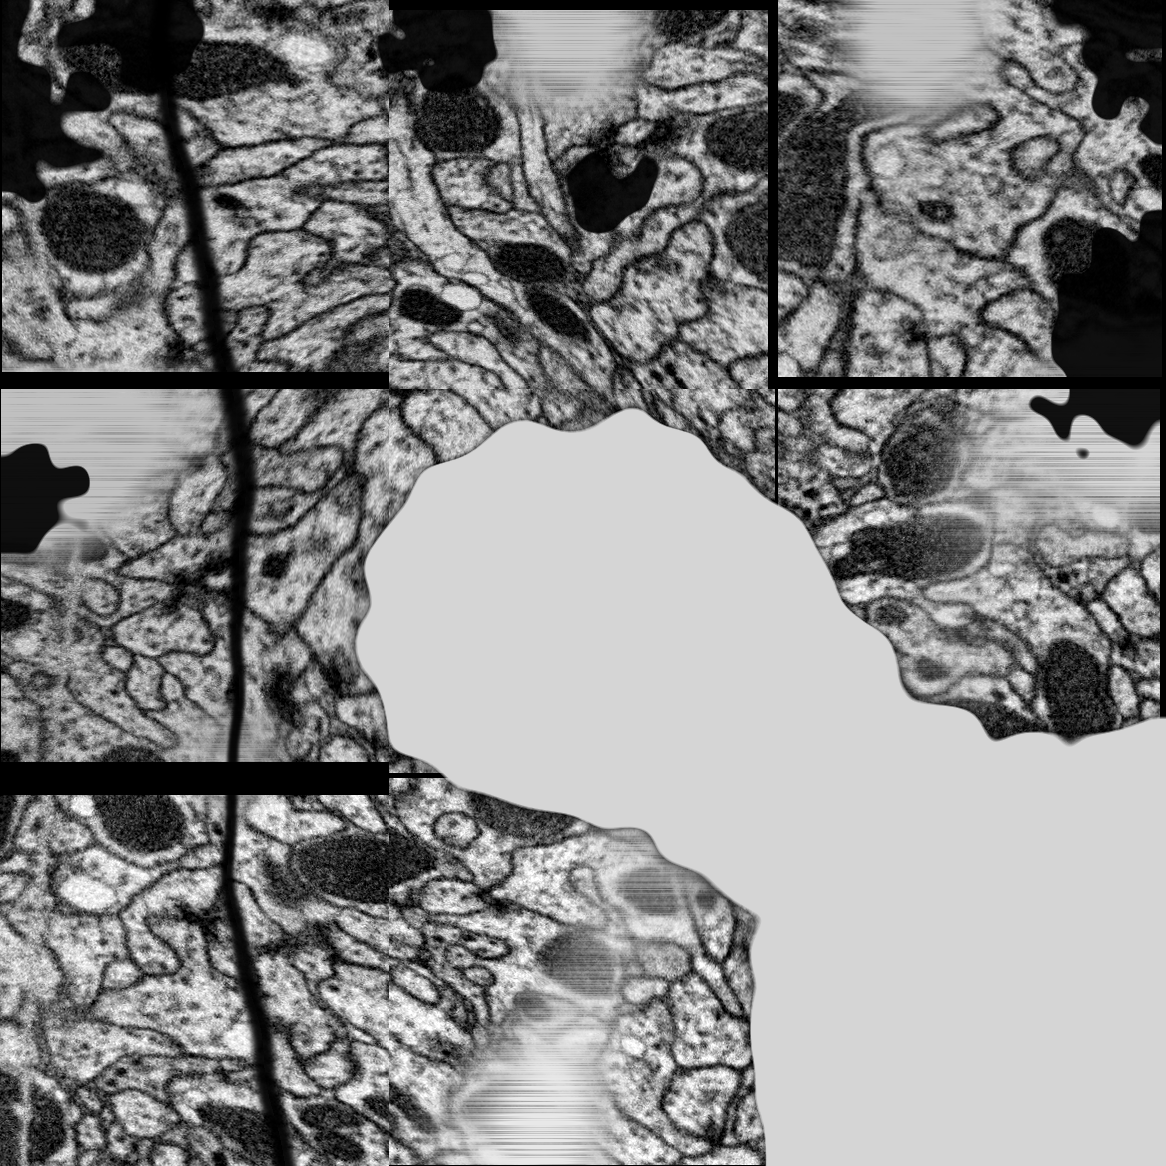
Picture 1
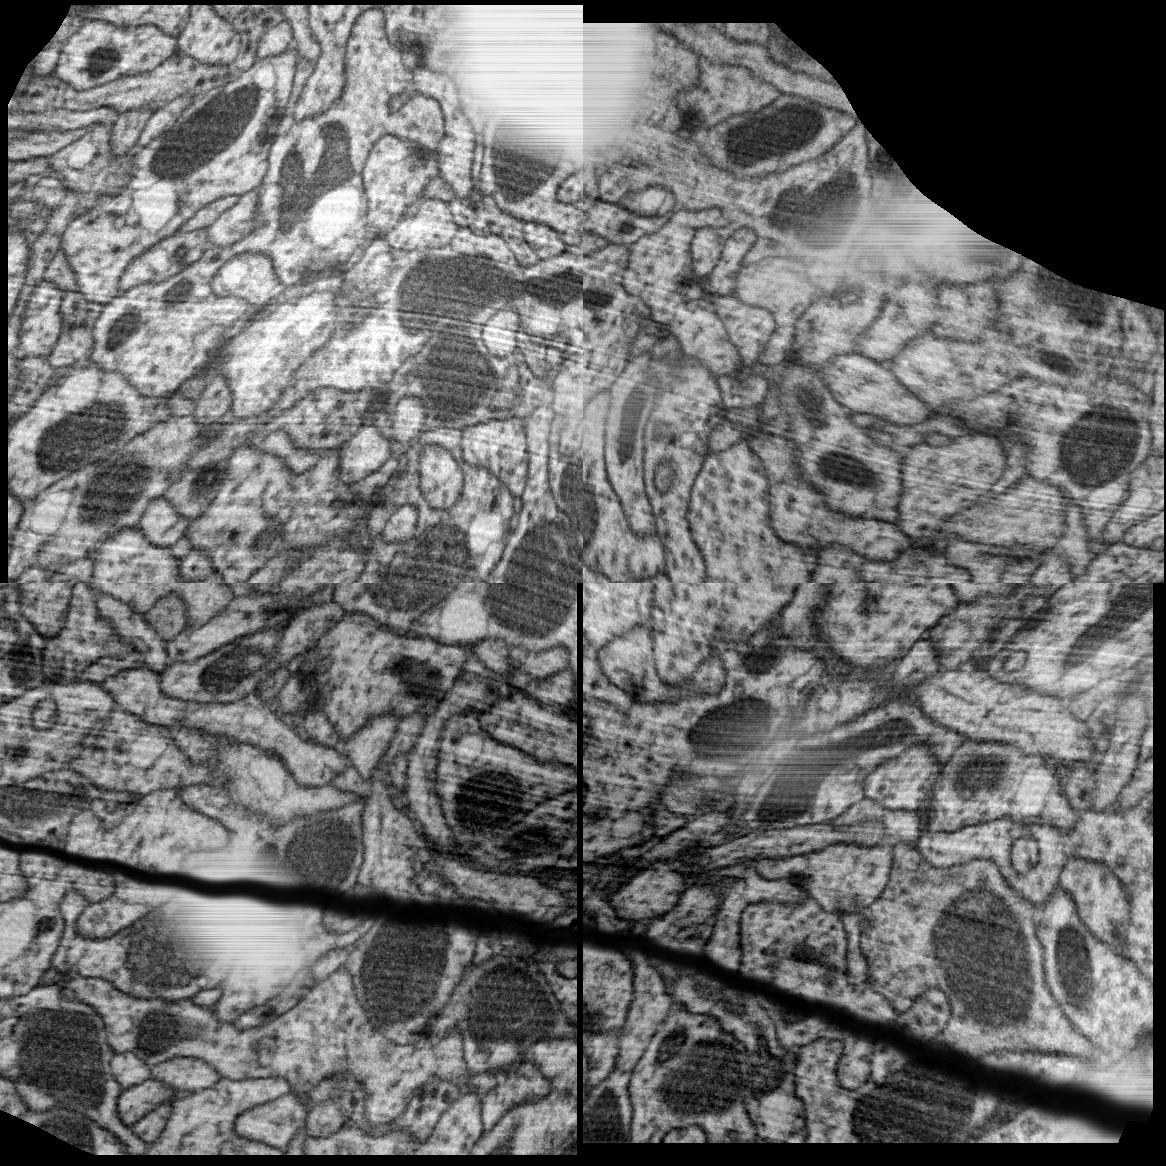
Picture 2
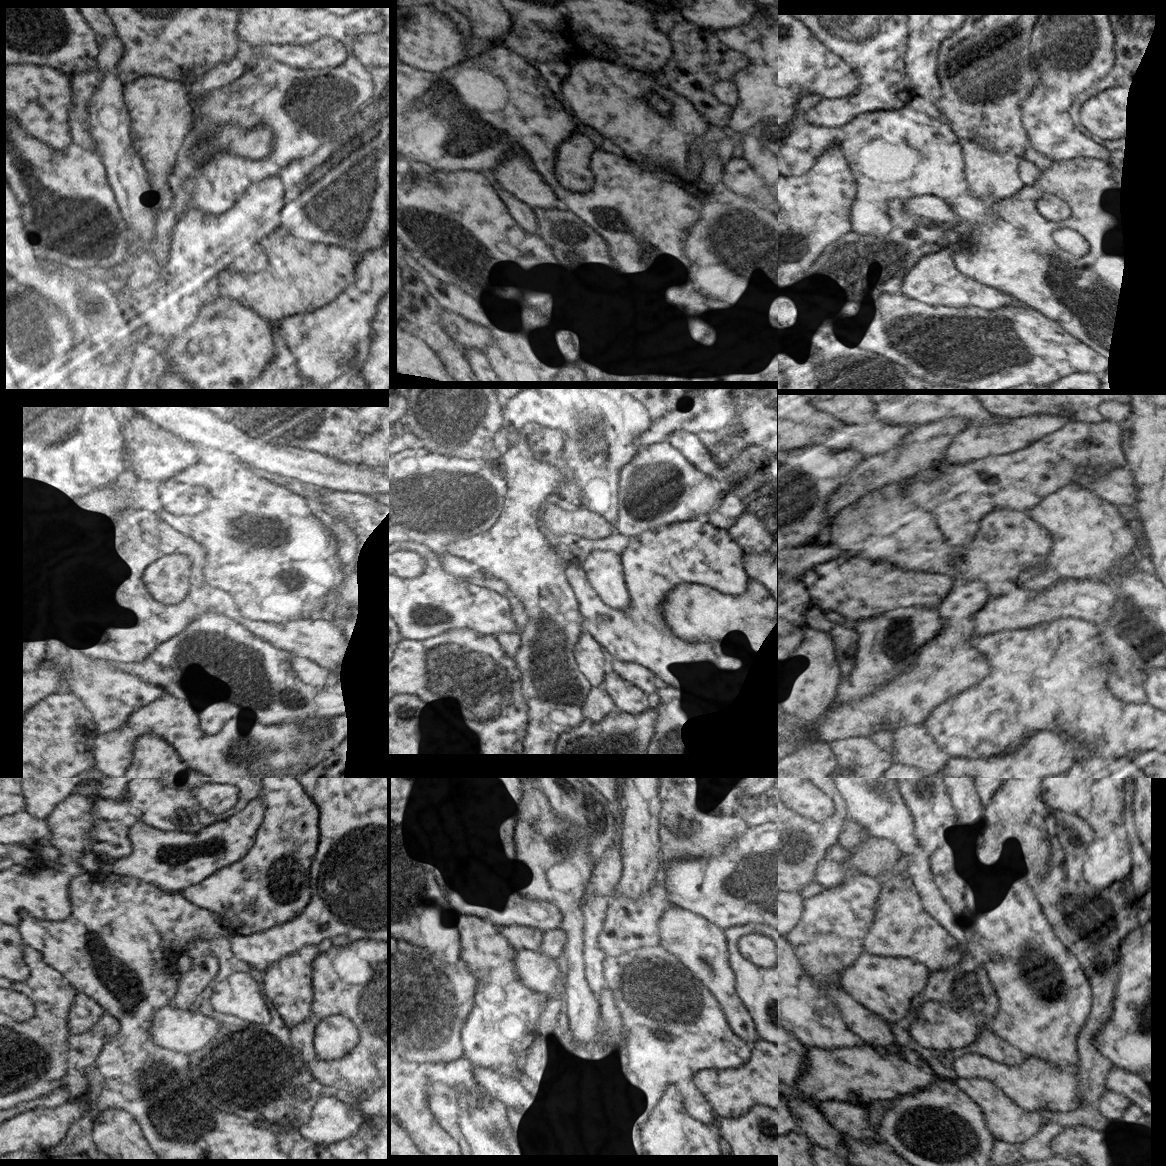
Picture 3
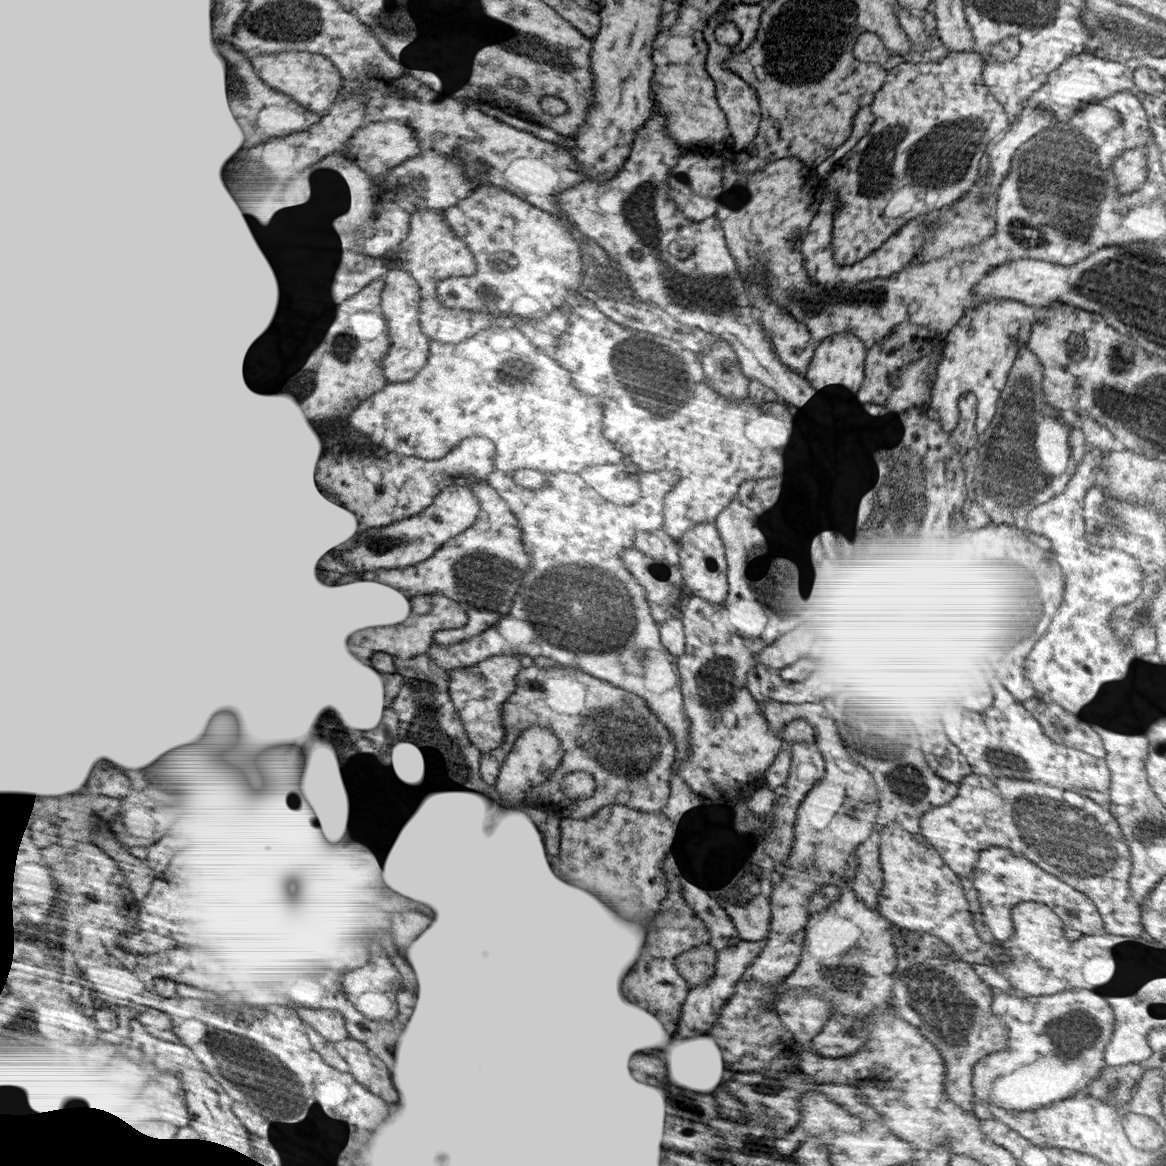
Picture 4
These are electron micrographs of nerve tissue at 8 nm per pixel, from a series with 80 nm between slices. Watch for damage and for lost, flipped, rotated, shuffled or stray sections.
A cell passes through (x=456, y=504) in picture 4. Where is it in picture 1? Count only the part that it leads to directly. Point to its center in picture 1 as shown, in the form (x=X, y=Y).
(x=283, y=574)

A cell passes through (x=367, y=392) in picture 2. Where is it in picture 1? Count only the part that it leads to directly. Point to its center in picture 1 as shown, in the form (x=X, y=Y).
(x=440, y=936)

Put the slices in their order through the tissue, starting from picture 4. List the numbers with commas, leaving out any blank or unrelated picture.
4, 2, 3, 1

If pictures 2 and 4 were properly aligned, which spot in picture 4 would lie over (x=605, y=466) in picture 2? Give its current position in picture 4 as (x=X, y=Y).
(x=435, y=559)

